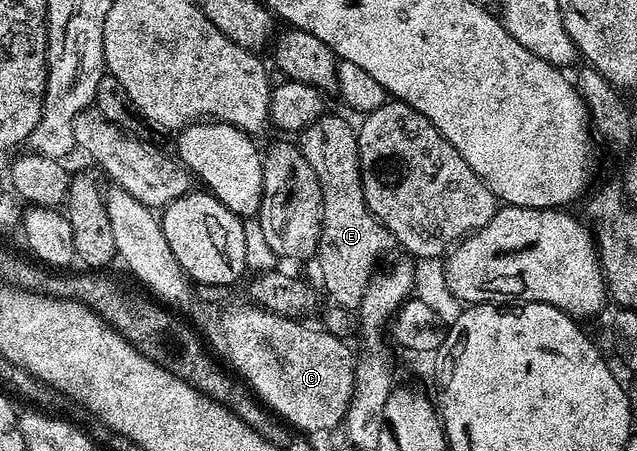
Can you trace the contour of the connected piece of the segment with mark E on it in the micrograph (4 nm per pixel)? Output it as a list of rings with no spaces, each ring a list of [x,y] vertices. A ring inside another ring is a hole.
[[[325,114],[310,122],[304,131],[299,133],[298,143],[306,162],[318,177],[318,186],[322,186],[322,226],[320,227],[320,241],[316,247],[314,264],[320,267],[320,280],[328,291],[328,296],[333,305],[349,310],[359,309],[362,298],[368,289],[374,273],[377,271],[380,259],[388,252],[388,247],[393,247],[392,236],[381,226],[378,218],[370,214],[366,206],[366,198],[362,194],[362,180],[360,178],[360,163],[358,162],[358,142],[356,141],[357,129],[352,128],[340,116]]]

